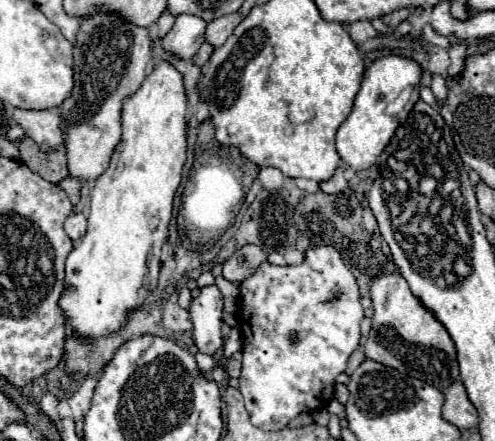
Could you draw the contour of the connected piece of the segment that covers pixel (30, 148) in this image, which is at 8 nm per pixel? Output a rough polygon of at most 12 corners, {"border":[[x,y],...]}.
{"border":[[29,137],[19,139],[19,157],[51,183],[69,177],[61,149],[47,155]]}

